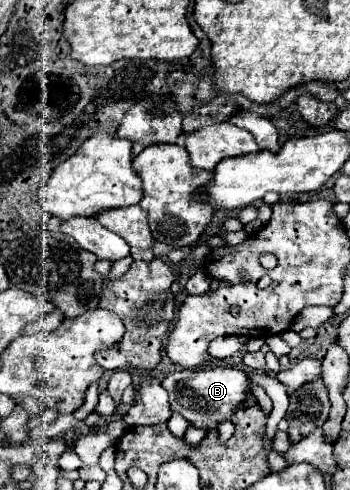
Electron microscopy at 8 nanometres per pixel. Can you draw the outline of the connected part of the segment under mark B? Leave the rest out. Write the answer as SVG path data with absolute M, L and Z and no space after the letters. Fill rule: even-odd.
M202 368L202 370L180 370L172 372L162 380L164 390L170 396L170 406L174 412L180 412L190 424L210 430L216 428L220 420L230 420L232 412L244 400L250 382L246 372L238 368Z

